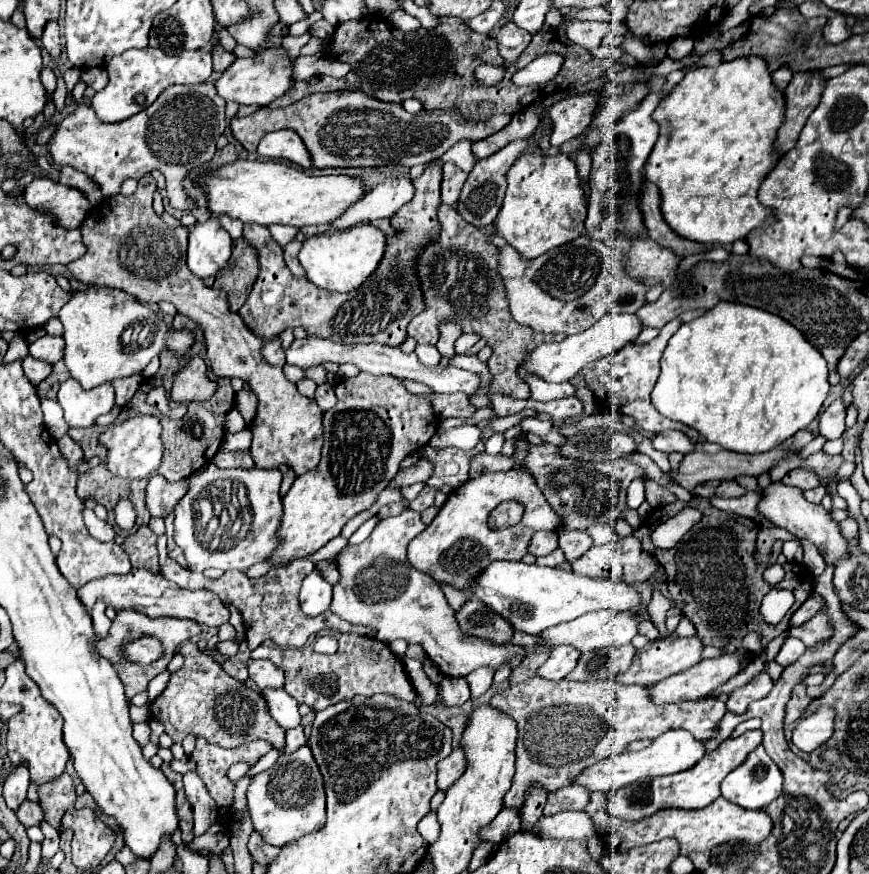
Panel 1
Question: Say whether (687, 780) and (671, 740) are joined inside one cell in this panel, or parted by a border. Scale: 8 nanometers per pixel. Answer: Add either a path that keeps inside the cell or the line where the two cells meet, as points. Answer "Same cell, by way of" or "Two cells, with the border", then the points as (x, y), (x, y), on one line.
Two cells, with the border (607, 793), (614, 789), (625, 787), (637, 780), (670, 776), (674, 773), (687, 771), (694, 767), (694, 765), (697, 765), (705, 757), (706, 753)

